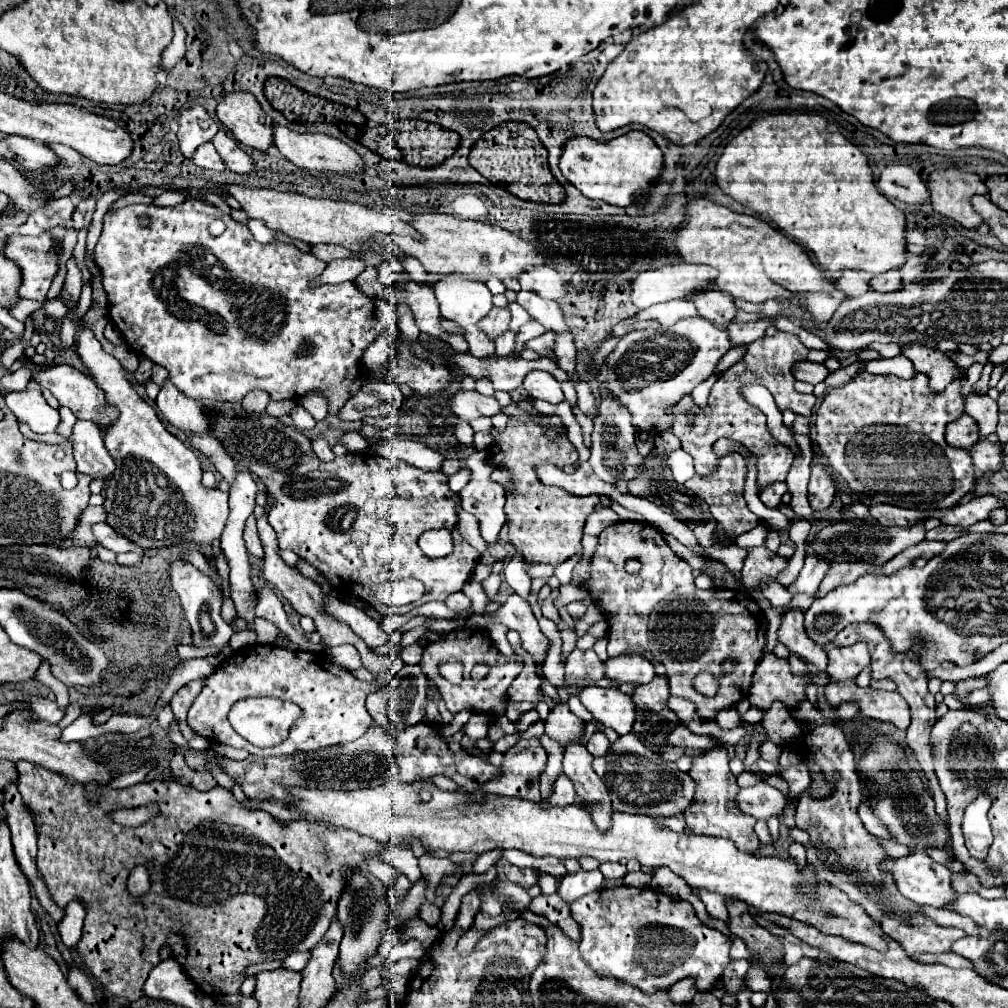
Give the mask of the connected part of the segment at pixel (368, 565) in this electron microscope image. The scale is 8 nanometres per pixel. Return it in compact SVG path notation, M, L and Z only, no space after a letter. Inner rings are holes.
M216 402L214 406L216 410L236 410L236 418L226 418L224 422L218 422L212 432L230 452L230 456L240 464L240 468L254 472L262 480L266 490L276 498L276 506L272 506L272 510L268 512L268 522L278 536L278 546L284 550L292 550L300 558L308 560L318 572L324 574L324 578L336 592L352 594L380 614L386 614L388 606L384 606L376 596L376 590L386 582L416 578L424 584L426 600L430 602L446 600L450 594L460 592L462 586L472 578L474 566L480 560L480 552L456 532L456 506L460 504L460 498L448 488L446 474L424 472L400 460L388 460L384 456L374 456L368 452L338 456L334 462L324 466L312 452L312 442L296 428L286 428L276 418L266 414L242 416L240 404L230 406L228 402ZM432 528L452 530L454 552L450 556L428 558L420 550L420 534Z

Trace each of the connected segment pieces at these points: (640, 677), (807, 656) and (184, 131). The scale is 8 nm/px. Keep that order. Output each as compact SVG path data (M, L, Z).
M616 656L604 662L606 676L624 684L648 684L652 682L654 666L644 656Z
M790 610L782 616L782 626L778 630L778 638L788 648L788 652L792 652L800 660L812 664L814 672L826 672L828 654L826 654L824 646L820 646L812 638L808 638L806 628L804 628L804 616L800 610Z
M194 106L190 110L184 110L180 114L180 130L178 130L178 142L180 142L180 152L184 158L192 158L196 148L200 144L210 142L214 134L220 130L218 124L208 116L208 112L202 106Z

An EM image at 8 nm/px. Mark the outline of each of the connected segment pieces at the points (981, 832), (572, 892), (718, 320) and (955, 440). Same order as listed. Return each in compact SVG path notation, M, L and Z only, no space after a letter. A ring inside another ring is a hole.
M980 794L974 802L970 802L964 810L962 818L962 834L968 852L974 858L986 858L988 848L992 844L992 832L990 832L990 822L986 818L988 808L992 806L990 794Z
M580 868L562 880L562 884L558 886L558 894L570 904L580 896L590 894L592 890L602 890L602 880L604 880L604 876L600 870L586 872Z
M710 290L708 294L700 294L700 298L692 300L696 304L698 316L710 320L712 324L726 324L736 318L736 304L730 296L724 296L718 290Z
M962 414L960 418L956 418L946 426L946 442L950 446L970 450L978 440L980 440L980 434L976 430L976 422L972 422L968 414Z

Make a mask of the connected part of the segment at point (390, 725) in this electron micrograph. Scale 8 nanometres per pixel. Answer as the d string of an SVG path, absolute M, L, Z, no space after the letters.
M404 666L396 674L396 680L398 680L396 686L384 684L384 688L380 692L370 694L366 700L366 708L372 716L372 720L378 726L386 728L388 734L416 726L416 724L424 722L424 716L426 716L426 682L428 682L428 678L422 672L422 668L420 666Z

